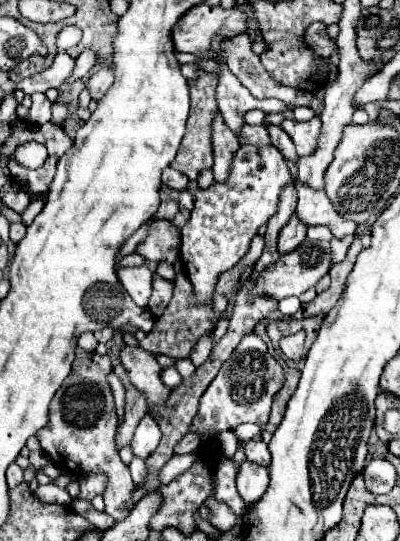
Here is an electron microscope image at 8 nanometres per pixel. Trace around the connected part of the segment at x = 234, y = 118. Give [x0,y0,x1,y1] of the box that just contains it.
[216,66,290,136]

